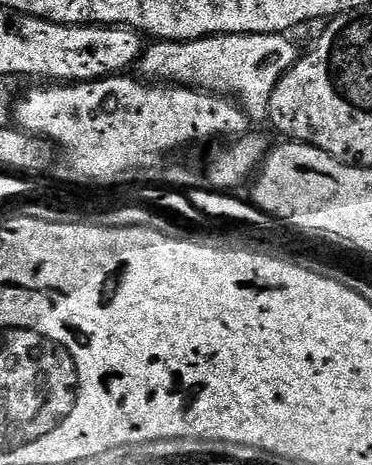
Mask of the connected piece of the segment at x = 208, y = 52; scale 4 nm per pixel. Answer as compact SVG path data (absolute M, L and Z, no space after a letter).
M217 33L214 37L200 37L194 41L158 41L143 48L142 55L136 62L136 69L139 69L137 72L143 78L153 79L158 83L189 85L211 93L229 95L240 102L251 118L265 118L270 108L270 96L279 78L300 56L300 49L297 49L290 39L284 33Z

